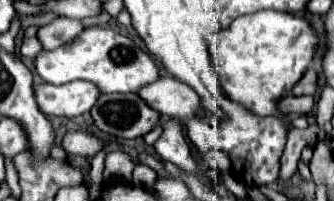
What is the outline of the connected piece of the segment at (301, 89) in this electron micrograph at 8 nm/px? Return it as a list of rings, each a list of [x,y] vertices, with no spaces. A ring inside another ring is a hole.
[[[308,68],[302,74],[302,78],[298,80],[298,84],[292,88],[292,94],[296,94],[296,96],[300,96],[300,94],[316,94],[316,88],[318,88],[318,84],[316,84],[316,70]]]

